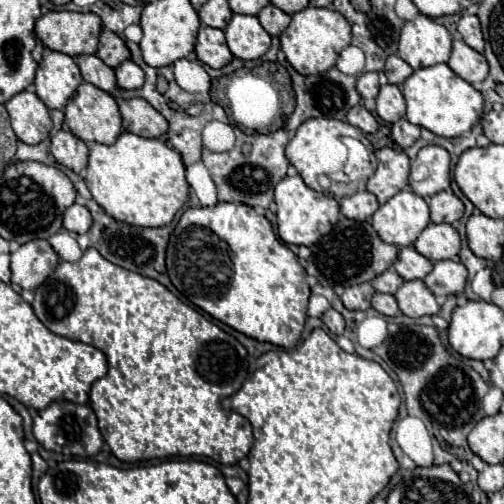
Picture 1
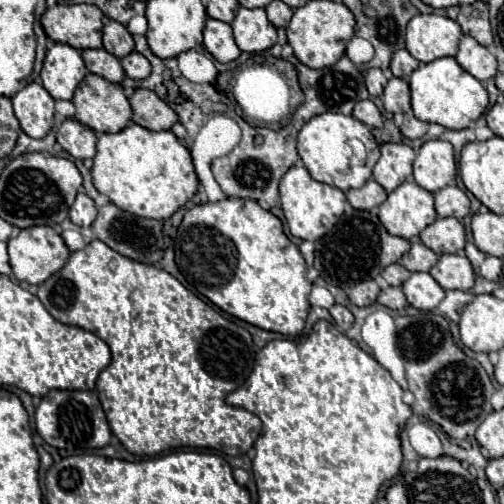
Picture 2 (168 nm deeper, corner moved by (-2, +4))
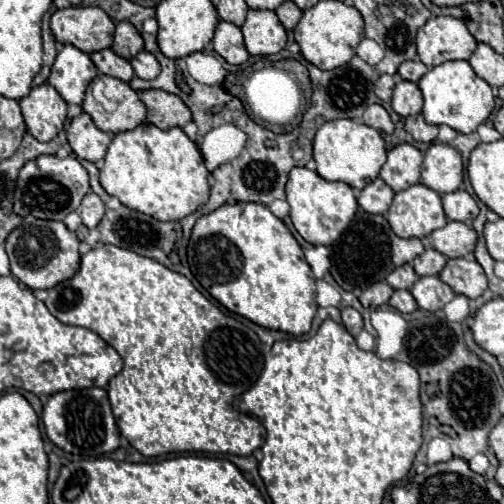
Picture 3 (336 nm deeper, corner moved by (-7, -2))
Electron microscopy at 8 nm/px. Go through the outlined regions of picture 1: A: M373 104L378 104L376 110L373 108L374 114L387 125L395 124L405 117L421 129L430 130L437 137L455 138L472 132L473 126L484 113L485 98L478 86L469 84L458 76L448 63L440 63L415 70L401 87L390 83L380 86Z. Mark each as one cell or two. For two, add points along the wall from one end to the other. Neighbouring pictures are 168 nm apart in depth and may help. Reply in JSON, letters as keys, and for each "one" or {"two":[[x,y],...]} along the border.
{"A":{"two":[[401,87],[400,91],[406,105],[405,116]]}}

